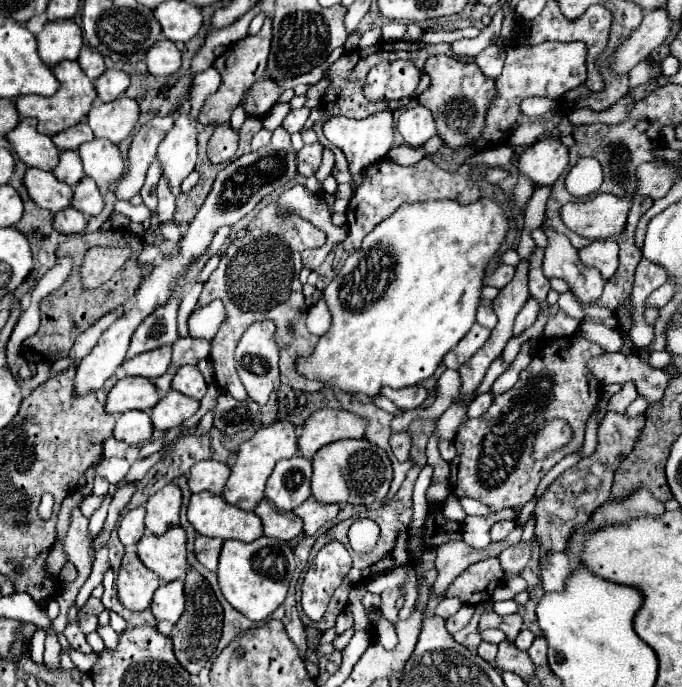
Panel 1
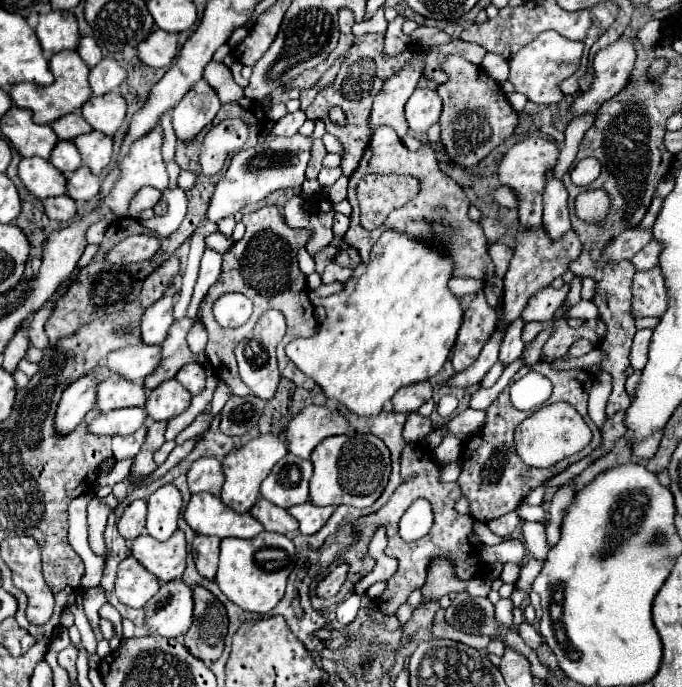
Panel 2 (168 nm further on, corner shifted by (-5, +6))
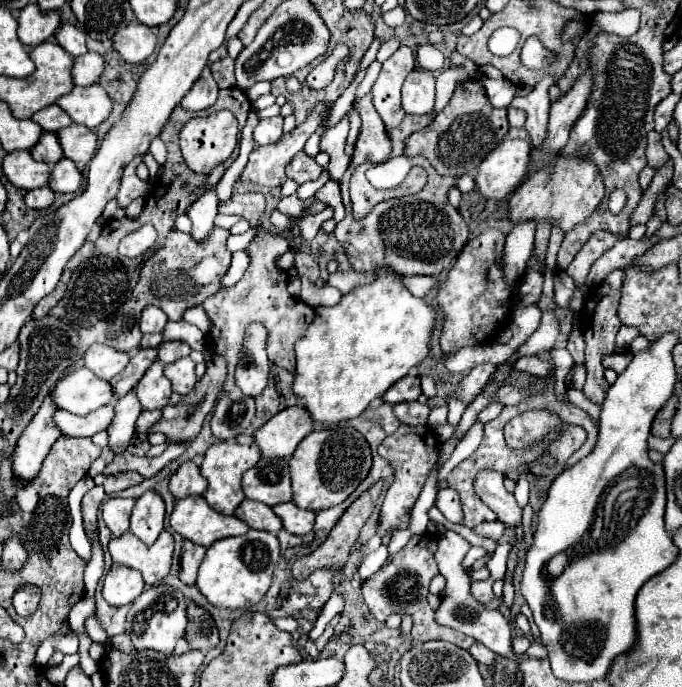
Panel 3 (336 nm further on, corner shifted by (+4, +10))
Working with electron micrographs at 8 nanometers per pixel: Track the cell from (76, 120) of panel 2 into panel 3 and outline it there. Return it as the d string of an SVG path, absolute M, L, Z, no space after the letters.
M56 104L32 114L32 122L40 124L42 130L46 130L46 132L58 132L60 128L66 128L72 124L70 116Z

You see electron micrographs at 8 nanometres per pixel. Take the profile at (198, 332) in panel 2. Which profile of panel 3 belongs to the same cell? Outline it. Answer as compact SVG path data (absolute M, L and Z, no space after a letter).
M164 342L162 348L158 348L158 362L170 364L190 354L190 346L184 342Z

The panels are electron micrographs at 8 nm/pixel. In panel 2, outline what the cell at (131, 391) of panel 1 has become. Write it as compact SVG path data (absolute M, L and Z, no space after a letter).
M111 374L107 380L99 382L97 386L97 410L103 414L115 408L129 408L129 406L145 406L147 390L141 382L129 382L121 378L121 374Z

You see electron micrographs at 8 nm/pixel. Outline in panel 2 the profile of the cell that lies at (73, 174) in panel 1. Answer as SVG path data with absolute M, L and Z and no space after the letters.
M59 140L51 152L51 164L69 178L69 174L81 166L81 154L73 142Z

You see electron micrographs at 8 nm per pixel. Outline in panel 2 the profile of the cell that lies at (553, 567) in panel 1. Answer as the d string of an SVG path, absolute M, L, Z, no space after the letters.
M525 522L525 526L523 526L523 542L525 542L525 548L531 552L531 556L537 558L537 560L545 560L549 550L553 548L547 542L545 524L541 524L541 522Z

